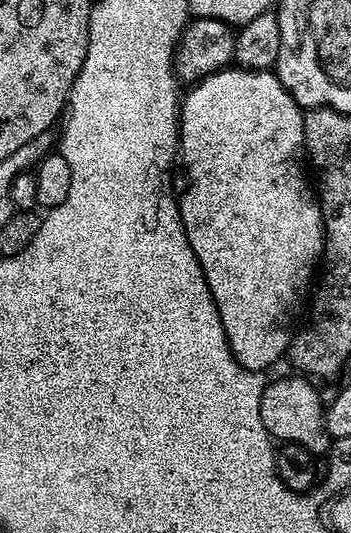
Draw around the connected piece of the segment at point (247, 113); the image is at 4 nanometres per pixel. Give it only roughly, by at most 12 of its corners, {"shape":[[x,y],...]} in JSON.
{"shape":[[227,66],[180,104],[182,225],[246,368],[324,256],[304,112]]}

